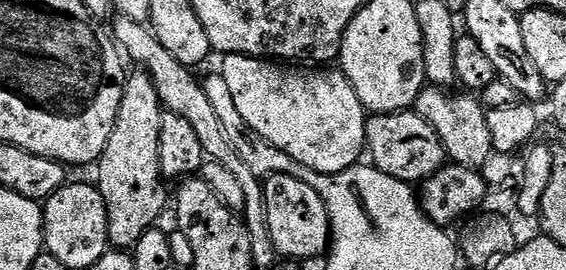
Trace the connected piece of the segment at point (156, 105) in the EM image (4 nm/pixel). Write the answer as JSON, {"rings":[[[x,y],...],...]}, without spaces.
{"rings":[[[137,70],[126,79],[123,90],[123,102],[119,110],[119,118],[115,122],[115,130],[107,142],[107,150],[103,150],[100,160],[95,165],[97,180],[95,187],[103,194],[103,202],[107,206],[107,234],[109,243],[117,250],[131,250],[147,234],[147,230],[158,223],[161,211],[165,208],[166,181],[161,175],[159,162],[159,126],[163,105],[151,78],[145,71]]]}

